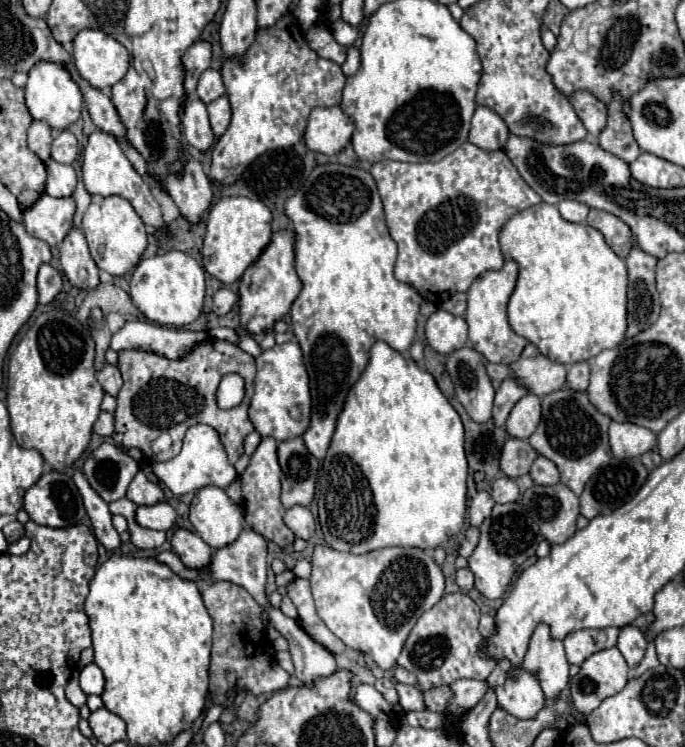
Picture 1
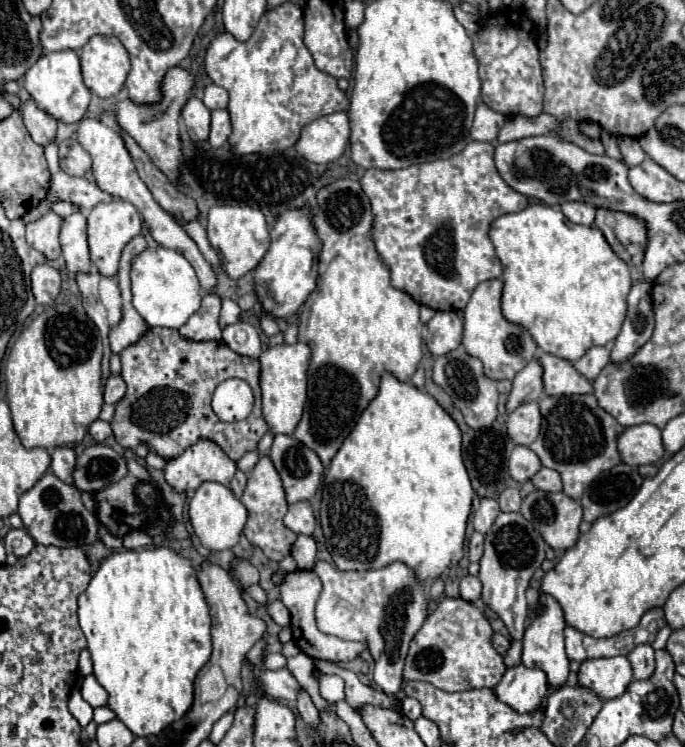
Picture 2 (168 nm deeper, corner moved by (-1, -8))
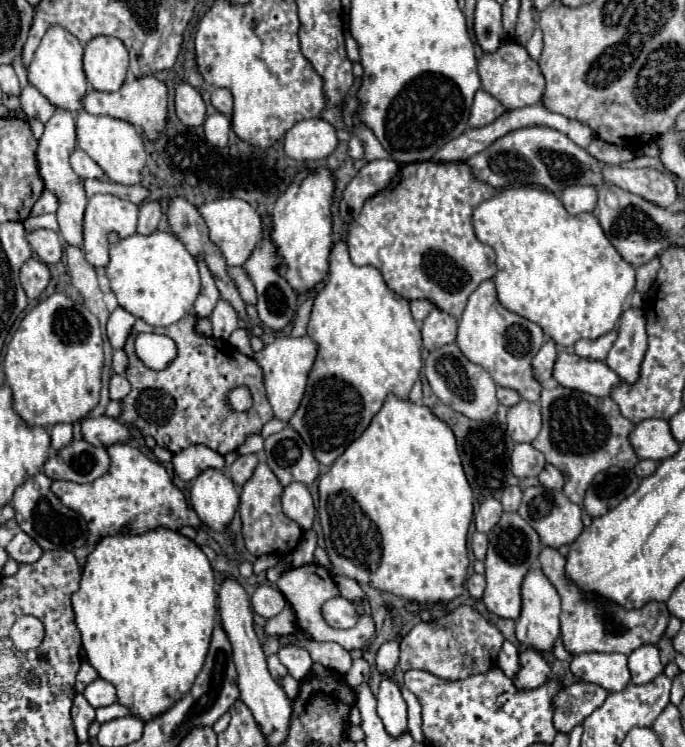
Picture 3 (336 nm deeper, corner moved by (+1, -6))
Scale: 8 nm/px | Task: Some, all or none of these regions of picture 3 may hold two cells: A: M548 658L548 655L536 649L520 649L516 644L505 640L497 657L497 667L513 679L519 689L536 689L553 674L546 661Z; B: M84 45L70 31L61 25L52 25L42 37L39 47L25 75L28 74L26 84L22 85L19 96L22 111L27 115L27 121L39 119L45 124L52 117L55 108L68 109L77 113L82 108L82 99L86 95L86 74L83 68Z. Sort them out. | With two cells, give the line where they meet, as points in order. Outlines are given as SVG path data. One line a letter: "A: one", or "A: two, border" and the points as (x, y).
A: two, border (520, 649), (518, 652), (520, 667), (513, 678)
B: two, border (26, 83), (31, 83), (55, 107)

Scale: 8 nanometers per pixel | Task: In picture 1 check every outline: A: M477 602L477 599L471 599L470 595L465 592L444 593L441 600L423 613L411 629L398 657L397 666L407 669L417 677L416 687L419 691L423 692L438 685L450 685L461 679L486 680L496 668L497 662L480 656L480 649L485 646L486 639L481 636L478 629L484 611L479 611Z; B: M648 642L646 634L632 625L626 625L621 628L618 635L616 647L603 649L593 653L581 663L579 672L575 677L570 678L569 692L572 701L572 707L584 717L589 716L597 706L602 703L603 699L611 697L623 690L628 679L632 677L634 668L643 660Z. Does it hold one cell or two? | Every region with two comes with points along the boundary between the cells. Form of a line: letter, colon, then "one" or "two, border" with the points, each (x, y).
A: one
B: two, border (616, 645), (627, 666), (632, 671)

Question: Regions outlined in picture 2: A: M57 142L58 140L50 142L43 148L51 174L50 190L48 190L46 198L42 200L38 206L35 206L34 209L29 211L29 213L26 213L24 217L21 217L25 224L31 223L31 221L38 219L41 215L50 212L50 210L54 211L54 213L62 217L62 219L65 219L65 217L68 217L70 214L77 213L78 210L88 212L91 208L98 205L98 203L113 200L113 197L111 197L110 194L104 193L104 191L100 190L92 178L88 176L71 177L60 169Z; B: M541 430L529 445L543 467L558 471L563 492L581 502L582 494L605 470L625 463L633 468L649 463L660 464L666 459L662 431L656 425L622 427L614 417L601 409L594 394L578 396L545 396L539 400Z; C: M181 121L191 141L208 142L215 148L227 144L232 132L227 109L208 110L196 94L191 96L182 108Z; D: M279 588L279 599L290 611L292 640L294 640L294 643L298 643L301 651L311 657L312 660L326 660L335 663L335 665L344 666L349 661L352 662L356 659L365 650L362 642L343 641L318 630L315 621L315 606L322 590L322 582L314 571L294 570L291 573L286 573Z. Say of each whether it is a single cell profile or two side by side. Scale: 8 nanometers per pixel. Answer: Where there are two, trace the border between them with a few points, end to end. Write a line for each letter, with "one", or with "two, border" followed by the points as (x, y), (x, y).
A: two, border (51, 209), (50, 203), (54, 199), (69, 200), (79, 209)
B: two, border (625, 428), (616, 439), (616, 449), (621, 461)
C: two, border (211, 110), (209, 126), (208, 141)
D: one

